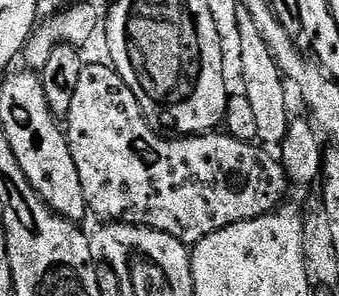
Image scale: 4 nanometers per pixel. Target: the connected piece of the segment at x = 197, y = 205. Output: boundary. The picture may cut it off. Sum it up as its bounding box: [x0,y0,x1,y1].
[67,63,287,246]

